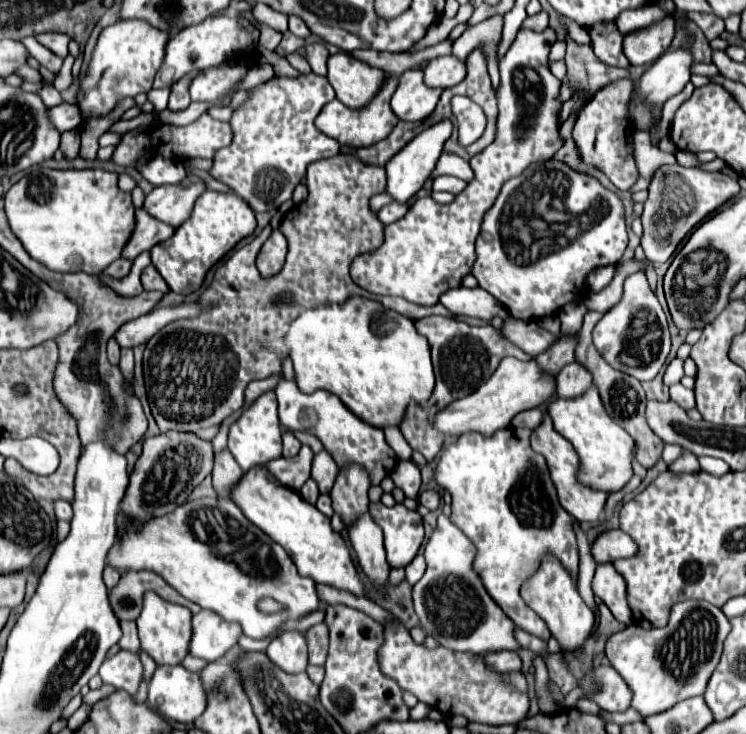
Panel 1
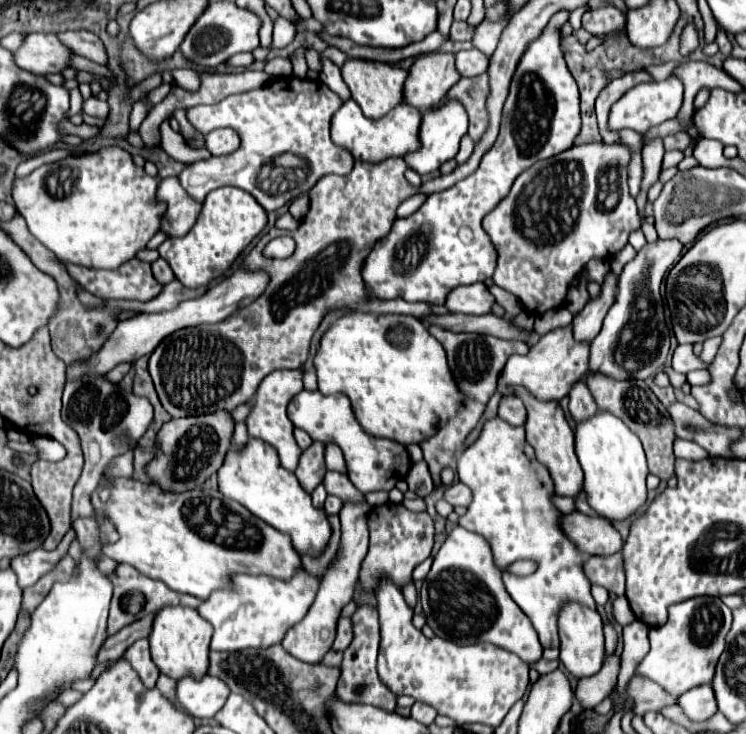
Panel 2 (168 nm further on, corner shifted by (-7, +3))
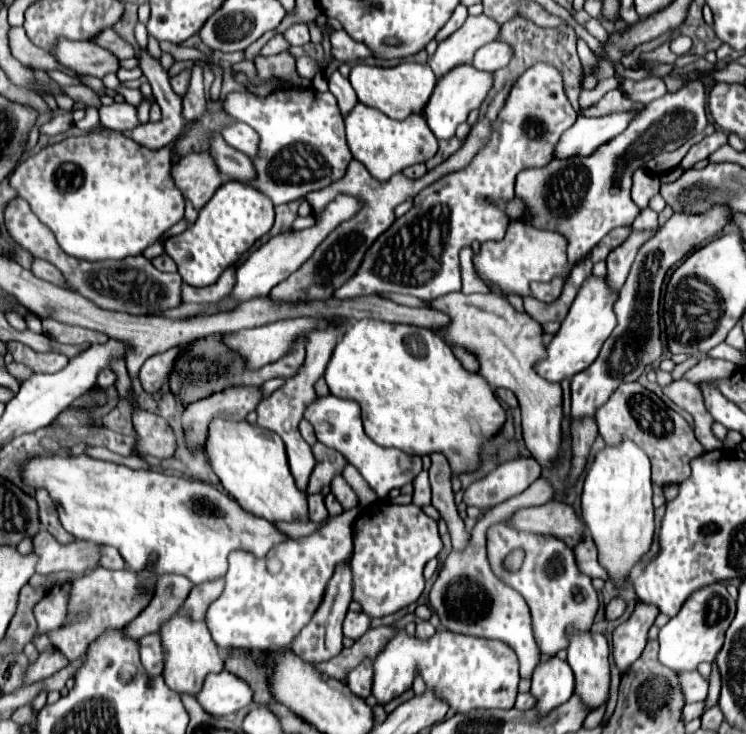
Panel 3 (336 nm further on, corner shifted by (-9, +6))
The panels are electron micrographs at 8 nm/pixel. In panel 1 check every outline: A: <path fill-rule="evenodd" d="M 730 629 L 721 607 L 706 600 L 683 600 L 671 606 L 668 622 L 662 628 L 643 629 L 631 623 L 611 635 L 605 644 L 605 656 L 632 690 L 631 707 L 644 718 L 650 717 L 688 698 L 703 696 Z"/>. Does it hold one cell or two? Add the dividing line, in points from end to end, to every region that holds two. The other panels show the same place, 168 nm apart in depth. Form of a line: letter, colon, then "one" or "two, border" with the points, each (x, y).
A: one

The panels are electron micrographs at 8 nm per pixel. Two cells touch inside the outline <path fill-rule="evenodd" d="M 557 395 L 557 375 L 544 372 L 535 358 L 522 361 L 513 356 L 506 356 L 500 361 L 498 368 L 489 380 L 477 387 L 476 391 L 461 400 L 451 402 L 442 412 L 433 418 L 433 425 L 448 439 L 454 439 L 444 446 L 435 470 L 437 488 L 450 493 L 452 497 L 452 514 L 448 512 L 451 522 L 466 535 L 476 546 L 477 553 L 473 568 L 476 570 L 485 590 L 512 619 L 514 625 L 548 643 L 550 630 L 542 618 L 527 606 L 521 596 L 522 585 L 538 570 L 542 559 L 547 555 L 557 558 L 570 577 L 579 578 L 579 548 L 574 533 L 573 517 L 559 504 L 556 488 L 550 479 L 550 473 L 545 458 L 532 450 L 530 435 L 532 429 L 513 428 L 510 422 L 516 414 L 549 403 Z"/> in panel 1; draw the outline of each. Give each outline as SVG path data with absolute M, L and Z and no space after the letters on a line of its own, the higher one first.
M506 356L502 358L489 380L477 387L474 393L451 402L433 418L433 425L447 434L448 439L472 432L492 435L496 430L510 427L510 422L516 414L542 406L545 402L549 403L556 395L557 375L544 372L536 357L522 361L513 356Z
M506 427L496 430L492 435L478 432L462 434L452 440L452 446L449 446L450 443L444 446L435 468L435 479L437 488L449 492L452 497L449 506L452 514L448 512L449 520L477 548L473 568L480 575L485 590L504 614L512 619L516 627L548 643L551 637L550 630L522 598L522 585L537 572L539 564L547 555L557 558L570 577L577 581L580 557L573 517L559 504L545 458L531 448L531 432L532 429Z

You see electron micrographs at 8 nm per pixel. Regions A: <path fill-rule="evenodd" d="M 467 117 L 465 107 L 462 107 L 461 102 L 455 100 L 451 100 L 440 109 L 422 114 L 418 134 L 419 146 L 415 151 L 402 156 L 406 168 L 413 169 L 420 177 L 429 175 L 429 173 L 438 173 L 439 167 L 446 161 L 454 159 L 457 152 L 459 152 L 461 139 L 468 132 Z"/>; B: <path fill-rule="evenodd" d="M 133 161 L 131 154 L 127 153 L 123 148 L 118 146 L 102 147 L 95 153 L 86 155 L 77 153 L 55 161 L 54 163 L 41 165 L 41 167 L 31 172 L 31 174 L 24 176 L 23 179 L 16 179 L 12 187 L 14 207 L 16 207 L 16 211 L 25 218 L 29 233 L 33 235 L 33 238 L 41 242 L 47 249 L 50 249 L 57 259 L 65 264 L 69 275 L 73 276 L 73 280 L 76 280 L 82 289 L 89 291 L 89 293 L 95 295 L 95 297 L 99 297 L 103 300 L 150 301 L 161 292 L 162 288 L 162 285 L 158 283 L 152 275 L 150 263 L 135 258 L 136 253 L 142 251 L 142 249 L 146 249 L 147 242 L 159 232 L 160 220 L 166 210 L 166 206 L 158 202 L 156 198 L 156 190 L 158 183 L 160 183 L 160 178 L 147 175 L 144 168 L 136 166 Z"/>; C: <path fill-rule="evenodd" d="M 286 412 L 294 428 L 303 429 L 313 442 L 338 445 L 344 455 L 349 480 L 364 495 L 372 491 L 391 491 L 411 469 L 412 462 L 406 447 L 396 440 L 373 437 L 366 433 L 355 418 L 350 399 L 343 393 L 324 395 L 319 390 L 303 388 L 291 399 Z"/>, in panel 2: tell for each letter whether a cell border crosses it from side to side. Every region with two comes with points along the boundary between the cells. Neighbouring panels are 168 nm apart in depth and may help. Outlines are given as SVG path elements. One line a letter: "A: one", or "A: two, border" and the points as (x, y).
A: one
B: two, border (134, 258), (123, 262), (117, 267), (107, 269), (92, 268), (72, 263), (65, 264)
C: one

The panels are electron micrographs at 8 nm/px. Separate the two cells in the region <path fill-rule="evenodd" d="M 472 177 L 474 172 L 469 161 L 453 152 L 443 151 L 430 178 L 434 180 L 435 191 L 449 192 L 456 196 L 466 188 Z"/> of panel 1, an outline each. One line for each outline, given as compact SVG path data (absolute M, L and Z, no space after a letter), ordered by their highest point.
M443 151L430 178L434 180L443 175L455 176L468 183L474 177L474 172L469 161L453 152Z
M443 175L434 179L434 190L441 192L449 192L454 196L460 194L460 192L466 188L467 183L465 180L457 178L455 176Z

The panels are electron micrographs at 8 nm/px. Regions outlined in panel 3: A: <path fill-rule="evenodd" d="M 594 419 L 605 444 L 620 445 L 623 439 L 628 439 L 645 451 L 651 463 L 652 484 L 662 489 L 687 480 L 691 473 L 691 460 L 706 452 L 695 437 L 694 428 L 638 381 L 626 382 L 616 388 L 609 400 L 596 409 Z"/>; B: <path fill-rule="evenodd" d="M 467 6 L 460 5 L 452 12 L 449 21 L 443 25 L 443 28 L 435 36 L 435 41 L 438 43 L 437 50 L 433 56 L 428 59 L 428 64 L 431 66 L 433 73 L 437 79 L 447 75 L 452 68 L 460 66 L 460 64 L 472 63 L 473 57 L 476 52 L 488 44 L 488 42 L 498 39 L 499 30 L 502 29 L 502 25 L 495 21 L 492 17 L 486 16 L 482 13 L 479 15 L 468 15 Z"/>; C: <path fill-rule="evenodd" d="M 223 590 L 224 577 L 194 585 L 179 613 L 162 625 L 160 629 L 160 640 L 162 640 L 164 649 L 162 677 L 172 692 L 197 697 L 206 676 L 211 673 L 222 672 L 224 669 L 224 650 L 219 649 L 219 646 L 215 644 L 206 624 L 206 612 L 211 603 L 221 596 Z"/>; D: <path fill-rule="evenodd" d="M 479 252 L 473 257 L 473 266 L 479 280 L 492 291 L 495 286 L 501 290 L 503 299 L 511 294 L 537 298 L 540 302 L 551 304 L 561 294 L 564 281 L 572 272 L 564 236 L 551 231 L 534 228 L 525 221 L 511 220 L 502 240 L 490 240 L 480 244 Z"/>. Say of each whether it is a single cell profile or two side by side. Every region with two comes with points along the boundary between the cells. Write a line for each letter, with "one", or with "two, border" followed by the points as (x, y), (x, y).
A: one
B: two, border (468, 15), (458, 28), (438, 43)
C: two, border (177, 613), (184, 614), (192, 619), (205, 621)
D: two, border (564, 280), (558, 276), (547, 282), (533, 282), (530, 285), (532, 296)

